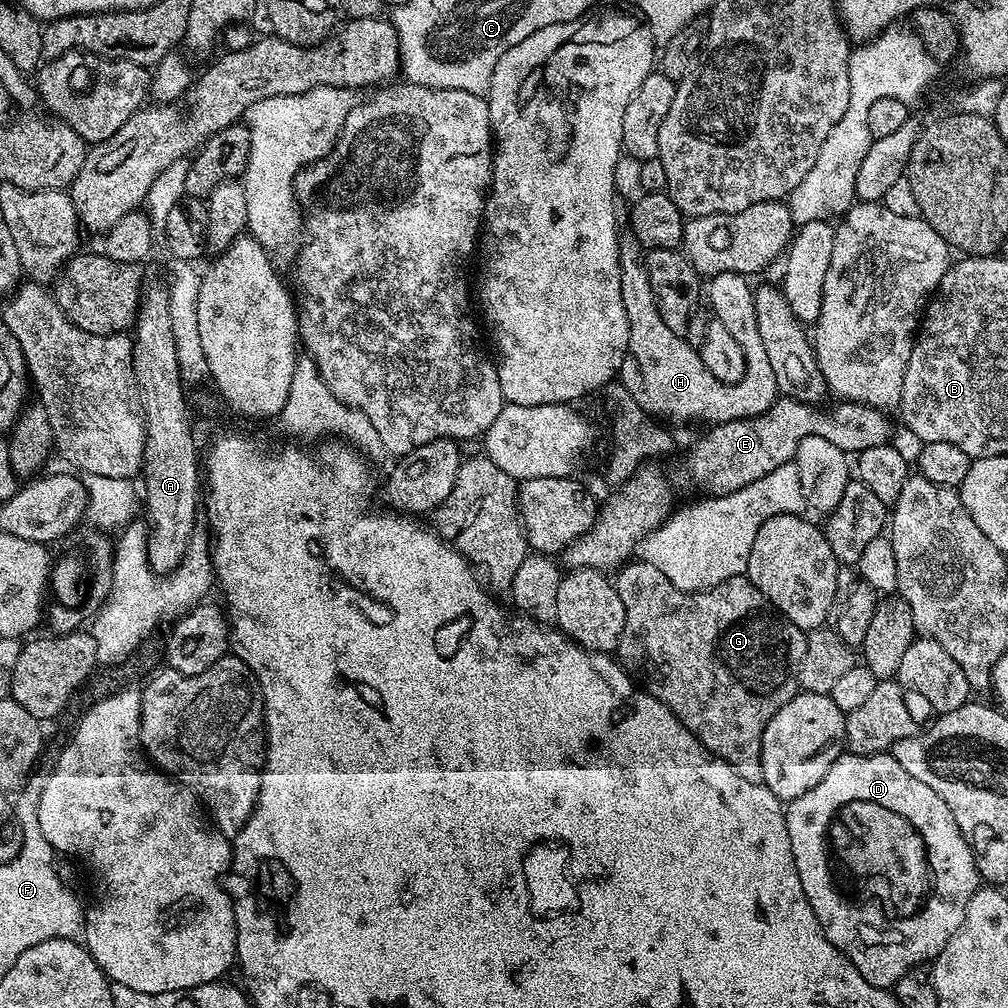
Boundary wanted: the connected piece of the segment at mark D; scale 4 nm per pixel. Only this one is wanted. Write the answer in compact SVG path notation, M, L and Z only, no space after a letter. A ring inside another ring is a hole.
M841 754L826 770L826 778L814 786L814 790L806 790L798 798L794 798L787 805L784 817L786 818L786 830L790 834L790 850L794 854L794 866L798 870L798 878L802 882L802 890L806 890L806 898L810 902L810 910L814 910L814 918L822 926L826 938L838 951L847 956L848 961L876 988L891 989L902 978L902 974L919 969L936 959L936 955L958 934L962 922L966 918L966 910L970 906L970 898L974 898L977 888L982 881L976 863L972 847L966 842L966 838L958 830L958 822L954 822L954 814L950 814L950 806L930 790L930 786L918 782L900 763L890 754L879 756L854 756Z

